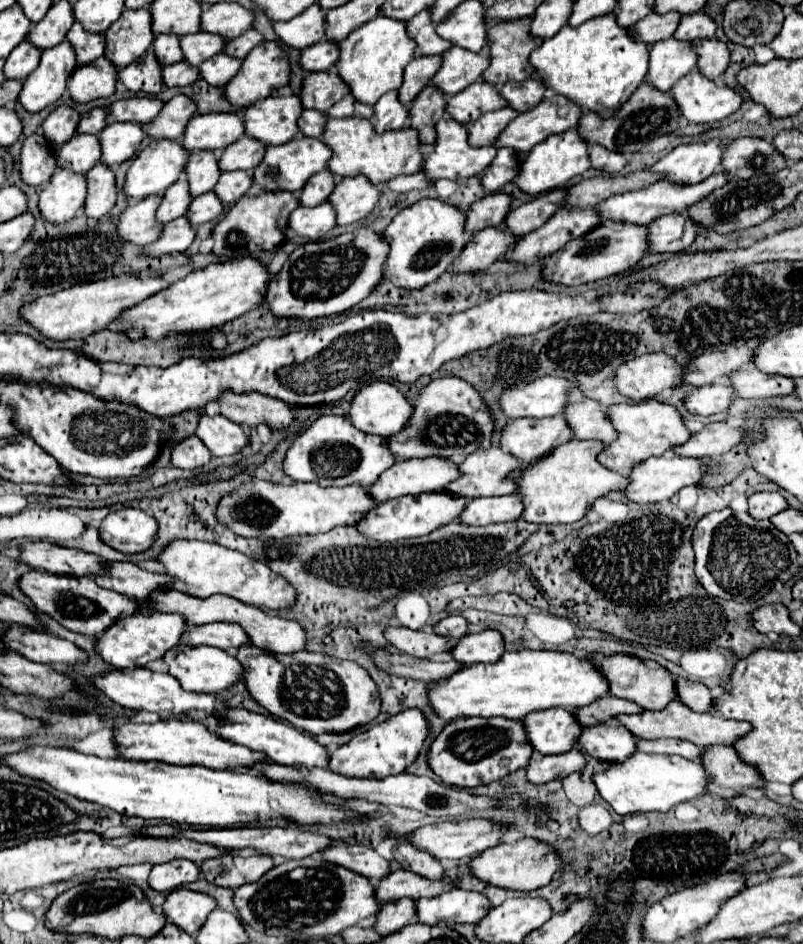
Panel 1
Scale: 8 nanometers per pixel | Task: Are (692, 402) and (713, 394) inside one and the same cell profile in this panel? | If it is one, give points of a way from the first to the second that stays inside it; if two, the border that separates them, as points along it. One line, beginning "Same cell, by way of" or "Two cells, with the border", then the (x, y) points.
Same cell, by way of (702, 404)

